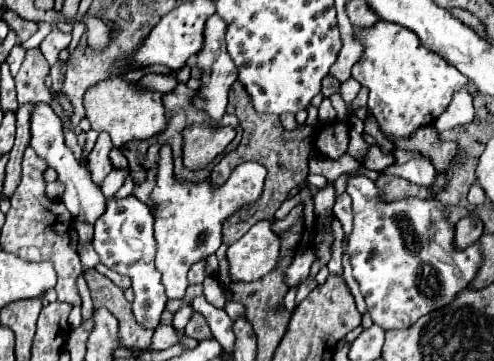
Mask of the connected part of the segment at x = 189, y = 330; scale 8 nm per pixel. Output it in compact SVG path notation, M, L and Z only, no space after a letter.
M194 314L194 316L192 316L192 320L190 320L188 326L184 328L184 332L186 332L186 336L190 336L190 338L194 338L194 340L208 340L208 338L212 336L210 326L206 324L206 320L202 320L200 314Z

